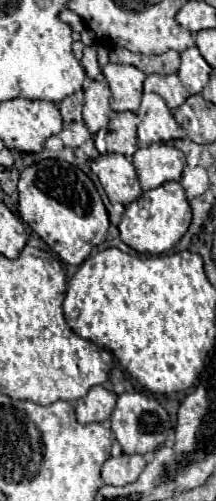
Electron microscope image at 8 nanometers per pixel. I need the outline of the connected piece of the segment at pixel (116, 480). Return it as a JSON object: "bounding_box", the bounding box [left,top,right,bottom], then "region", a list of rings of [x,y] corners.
{"bounding_box":[101,455,145,485],"region":[[[119,455],[119,457],[109,457],[101,469],[101,479],[105,485],[129,485],[137,481],[145,467],[145,457],[143,455]]]}

